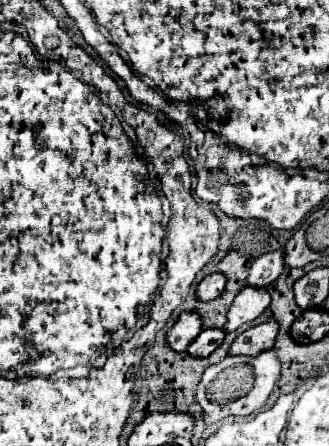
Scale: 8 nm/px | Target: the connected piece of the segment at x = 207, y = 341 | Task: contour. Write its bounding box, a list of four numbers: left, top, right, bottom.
[188,328,226,356]

